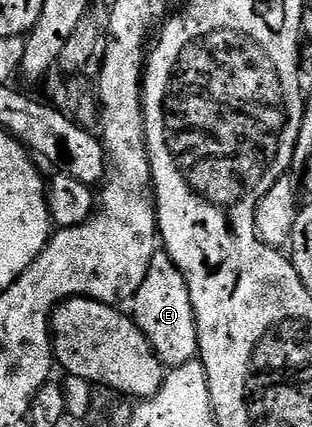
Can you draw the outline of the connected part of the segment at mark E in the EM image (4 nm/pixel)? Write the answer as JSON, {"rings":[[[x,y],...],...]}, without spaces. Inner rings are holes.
{"rings":[[[165,249],[154,251],[148,276],[144,276],[144,284],[140,284],[132,302],[135,302],[133,313],[136,315],[136,325],[145,334],[150,349],[158,355],[158,361],[163,367],[186,366],[193,358],[195,361],[199,357],[200,331],[194,297],[190,294],[186,277],[180,272],[180,268],[176,268]]]}

